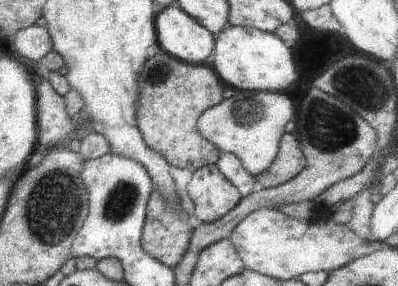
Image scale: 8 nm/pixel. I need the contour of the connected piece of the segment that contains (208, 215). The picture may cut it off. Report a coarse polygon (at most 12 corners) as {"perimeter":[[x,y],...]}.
{"perimeter":[[218,170],[192,172],[186,193],[203,222],[224,217],[241,200]]}

